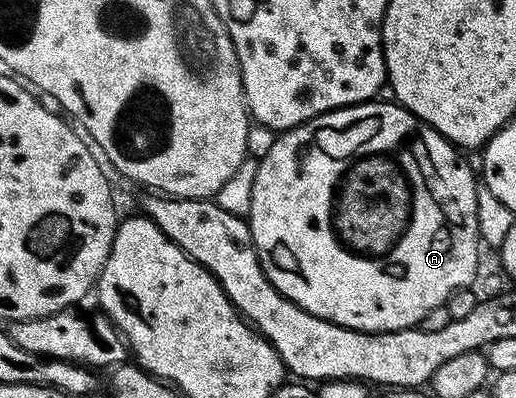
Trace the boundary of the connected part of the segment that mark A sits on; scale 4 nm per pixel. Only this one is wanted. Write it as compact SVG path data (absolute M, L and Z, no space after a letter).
M370 101L370 102L367 102L367 103L355 103L355 104L353 104L353 106L351 106L351 107L338 107L338 108L337 108L337 110L335 110L335 111L328 111L328 112L327 112L327 113L323 113L323 114L322 114L322 115L316 115L316 116L315 116L315 118L313 118L313 119L310 119L310 120L309 120L309 122L308 122L308 123L300 123L300 124L299 124L299 126L298 126L298 127L291 127L291 128L289 128L289 130L288 130L288 131L282 131L282 132L280 132L280 134L278 134L278 135L277 135L277 136L276 136L276 138L274 138L274 139L273 139L273 144L272 144L272 145L271 145L271 149L267 149L267 153L266 153L266 154L265 154L265 156L264 156L264 157L263 157L263 158L262 158L262 159L261 159L261 160L259 160L259 165L258 165L258 172L257 172L257 173L255 173L255 181L254 181L254 187L253 187L253 189L252 189L252 191L251 191L251 201L250 201L250 209L249 209L249 212L248 212L248 214L247 214L247 222L248 222L248 225L249 225L249 228L250 228L250 229L251 229L251 233L252 233L252 234L253 234L253 243L254 243L254 245L256 245L256 246L257 246L257 256L258 256L258 257L259 257L259 258L261 258L261 267L262 267L262 269L263 269L263 270L264 270L264 271L265 271L265 275L266 275L266 277L267 277L267 278L269 278L269 279L270 279L270 281L271 281L271 282L272 282L272 283L273 283L273 284L274 284L274 285L275 285L275 289L276 289L276 290L277 290L277 291L278 291L278 292L279 292L279 294L280 294L280 295L284 295L284 296L285 296L285 298L286 298L286 299L289 299L289 300L290 300L290 301L291 301L291 302L292 302L292 303L294 303L294 304L295 304L295 305L299 305L299 306L300 306L300 307L302 307L302 308L303 308L303 310L305 310L305 311L306 311L306 312L307 312L307 313L311 313L311 314L312 314L312 315L314 315L314 316L315 316L315 317L319 317L319 318L320 318L320 319L326 319L326 320L327 320L327 321L331 321L331 322L332 322L332 323L334 323L334 324L335 324L335 325L339 325L339 326L340 326L340 327L350 327L350 329L352 329L352 331L371 331L371 332L375 332L375 331L408 331L408 330L409 330L409 328L410 328L410 327L416 327L416 326L418 326L418 325L420 325L420 323L421 323L421 322L422 322L422 321L423 321L423 317L427 317L427 313L431 313L431 309L435 309L435 308L436 308L436 307L443 307L443 306L446 306L446 304L448 304L448 302L449 302L449 299L450 299L450 298L451 298L451 297L452 297L452 295L454 295L454 293L456 293L456 292L457 292L457 291L459 291L459 290L462 290L462 289L465 289L465 288L468 288L468 287L469 287L469 286L470 286L470 284L472 284L472 283L469 283L469 282L471 282L471 281L472 281L472 279L473 279L473 278L475 278L475 277L476 277L476 275L477 275L477 247L478 247L478 248L479 248L479 236L478 236L478 234L477 234L477 188L478 188L478 186L479 186L479 179L478 179L478 176L477 176L477 175L476 175L476 174L475 174L475 171L474 171L474 175L475 175L475 176L473 176L473 171L472 171L472 169L471 169L471 168L469 168L469 163L468 163L468 161L467 161L467 160L465 160L465 159L464 159L464 157L463 157L463 156L461 156L461 155L464 155L464 154L462 154L462 152L461 152L461 151L460 151L460 150L458 150L458 148L456 148L456 147L454 147L454 146L453 146L453 144L452 144L452 143L450 143L450 142L449 142L449 140L447 140L447 139L444 139L444 137L443 137L443 136L442 136L442 135L440 135L440 134L439 134L439 132L438 132L438 131L437 131L437 130L436 130L436 129L434 129L434 127L429 127L429 126L428 126L428 125L427 125L427 124L425 124L425 123L424 123L424 121L422 121L422 119L417 119L417 118L415 118L415 116L414 116L414 115L413 115L413 114L412 114L412 113L410 113L410 112L409 112L409 110L407 110L407 108L405 108L405 107L403 107L403 106L401 106L401 104L400 104L400 103L398 103L398 102L396 102L396 101L388 101L388 102L389 102L389 103L377 103L377 102L378 102L378 101Z

